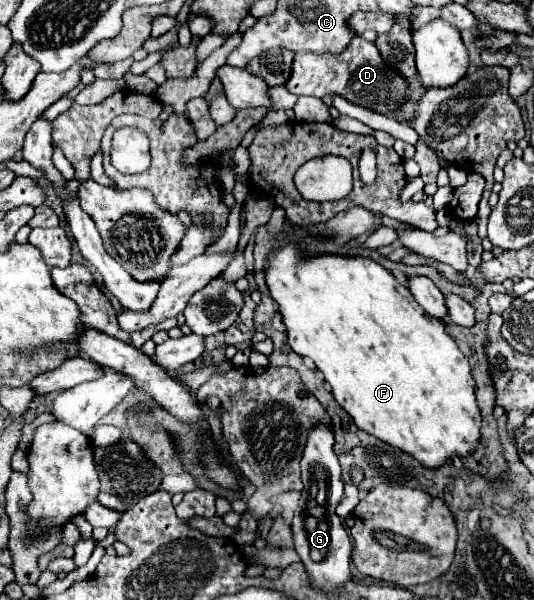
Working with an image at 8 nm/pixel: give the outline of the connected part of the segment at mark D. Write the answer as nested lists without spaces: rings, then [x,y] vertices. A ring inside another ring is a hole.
[[[355,37],[353,43],[347,47],[341,55],[315,55],[315,53],[297,53],[293,61],[293,73],[291,79],[285,83],[285,87],[295,95],[313,95],[313,97],[325,97],[325,95],[341,95],[349,103],[361,105],[365,109],[371,109],[375,113],[389,113],[401,107],[409,99],[411,87],[409,83],[399,77],[397,73],[383,61],[379,49],[365,41],[363,37]]]

